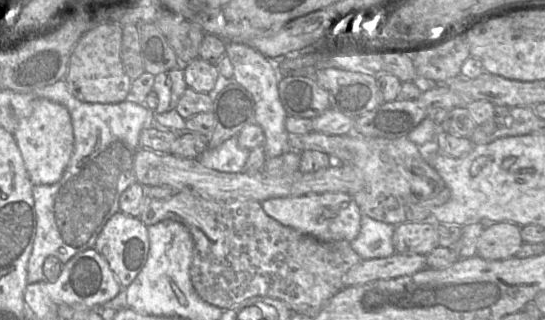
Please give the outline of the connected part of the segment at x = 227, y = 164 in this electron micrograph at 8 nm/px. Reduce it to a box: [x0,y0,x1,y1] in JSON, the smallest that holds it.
[197,136,250,173]

